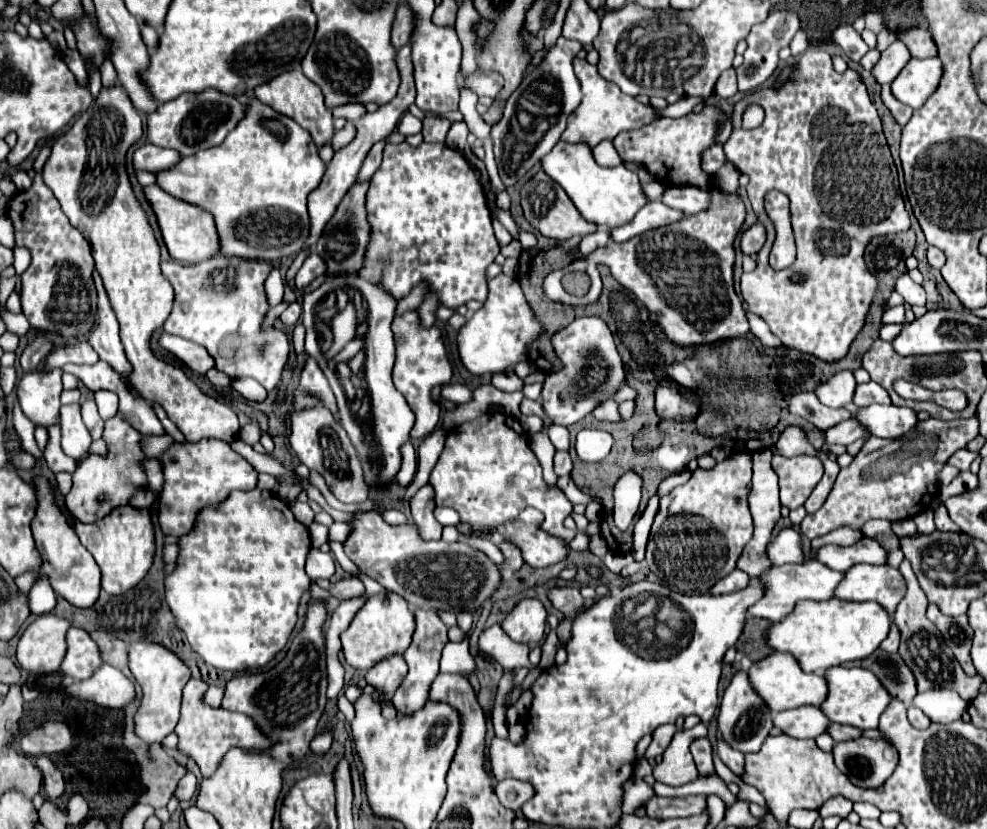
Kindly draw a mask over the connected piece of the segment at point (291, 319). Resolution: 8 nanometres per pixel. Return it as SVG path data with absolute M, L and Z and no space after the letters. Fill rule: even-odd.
M293 301L293 303L289 303L289 307L281 313L281 323L283 323L285 327L293 327L293 325L299 321L299 317L301 317L301 305L299 305L297 301Z

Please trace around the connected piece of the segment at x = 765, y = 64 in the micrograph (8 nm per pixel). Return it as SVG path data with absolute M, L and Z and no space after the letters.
M775 11L771 13L763 23L755 25L747 37L747 51L745 51L745 61L737 69L737 81L739 81L739 91L749 91L753 87L763 85L773 71L777 69L779 63L779 49L787 47L793 39L793 35L799 31L799 17L789 11Z

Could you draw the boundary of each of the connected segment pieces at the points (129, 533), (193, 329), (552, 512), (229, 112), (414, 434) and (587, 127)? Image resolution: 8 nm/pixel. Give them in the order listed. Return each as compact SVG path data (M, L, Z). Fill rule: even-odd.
M123 505L115 507L115 511L103 517L99 523L85 524L74 520L73 526L81 543L97 561L101 569L101 589L109 595L123 595L123 591L129 591L147 575L155 553L155 533L147 509Z
M213 257L195 265L163 261L161 271L175 289L173 311L163 325L165 333L203 345L215 359L215 367L229 377L253 377L271 391L279 381L291 349L289 337L283 331L275 327L261 329L263 315L269 309L263 283L273 271L273 265L267 261ZM257 307L263 307L263 313L257 315Z
M485 413L447 433L445 449L429 475L437 507L451 507L459 513L461 523L471 525L475 537L495 537L499 527L507 527L523 509L539 509L545 519L543 531L563 537L567 543L575 531L563 525L573 505L557 485L547 485L535 453L529 449L525 431L515 417L505 413Z
M207 89L199 95L195 93L183 93L173 101L157 105L153 113L147 115L147 141L157 147L167 147L179 151L179 155L187 157L197 153L199 149L209 149L227 137L227 131L231 131L239 119L245 115L245 105L231 97L223 95L215 89Z
M409 311L403 317L397 317L395 321L395 337L399 347L397 347L397 361L395 361L395 387L399 393L405 395L409 407L413 409L417 421L411 431L411 439L419 441L431 435L437 427L439 421L439 411L441 407L431 401L429 393L435 385L445 385L451 379L451 363L447 359L447 351L443 347L443 339L437 327L431 329L421 329L417 323L417 311Z
M575 59L573 61L575 67L575 75L581 81L581 93L583 99L579 103L579 107L569 115L567 119L567 129L561 135L561 141L567 143L579 143L585 141L589 147L595 147L597 143L601 143L603 139L615 139L617 133L621 131L629 131L629 129L637 129L643 127L655 119L659 119L655 107L651 105L643 105L639 103L635 97L625 95L615 83L607 83L599 73L597 67L587 63L585 59Z

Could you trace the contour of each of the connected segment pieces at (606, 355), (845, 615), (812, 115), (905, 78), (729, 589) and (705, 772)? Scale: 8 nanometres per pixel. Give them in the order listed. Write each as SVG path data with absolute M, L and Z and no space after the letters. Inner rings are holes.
M579 317L563 331L555 333L551 341L557 357L563 363L563 369L547 375L543 383L543 411L551 419L551 423L569 427L587 417L597 407L595 399L599 399L601 403L603 399L613 397L613 393L623 385L625 371L615 349L613 335L607 323L599 317Z
M803 601L797 603L795 611L791 611L791 615L787 615L783 621L771 625L765 633L765 639L773 651L791 653L797 659L799 667L803 667L803 671L821 673L829 667L865 659L867 655L871 655L887 637L889 625L889 615L873 601Z
M809 47L799 57L797 65L793 79L781 89L759 87L735 103L731 113L733 131L723 145L727 161L749 175L747 195L759 223L763 223L767 231L767 241L757 255L755 271L743 273L741 277L741 295L749 305L749 311L761 315L783 345L807 351L823 361L837 361L845 357L851 341L865 325L865 313L877 289L877 279L867 271L863 261L867 243L875 235L907 231L911 223L903 207L897 171L881 131L881 121L877 121L877 109L871 105L861 77L853 69L837 73L831 65L831 55L819 47ZM749 103L757 103L765 109L765 121L757 129L741 127L741 113ZM769 189L783 191L791 199L797 259L783 271L773 271L769 267L773 225L763 213L763 195ZM793 273L803 273L805 279L797 283L791 279Z
M937 57L911 59L911 63L907 63L907 67L903 67L903 71L893 79L891 93L903 105L919 109L937 89L941 73L941 61Z
M731 571L731 575L723 577L721 581L715 583L715 587L711 587L713 595L723 595L723 593L733 593L733 591L741 591L743 587L747 587L747 583L751 581L751 577L745 571Z
M697 739L691 743L691 753L695 759L695 765L699 769L701 777L709 777L715 773L713 767L713 751L711 751L711 743L709 739Z

